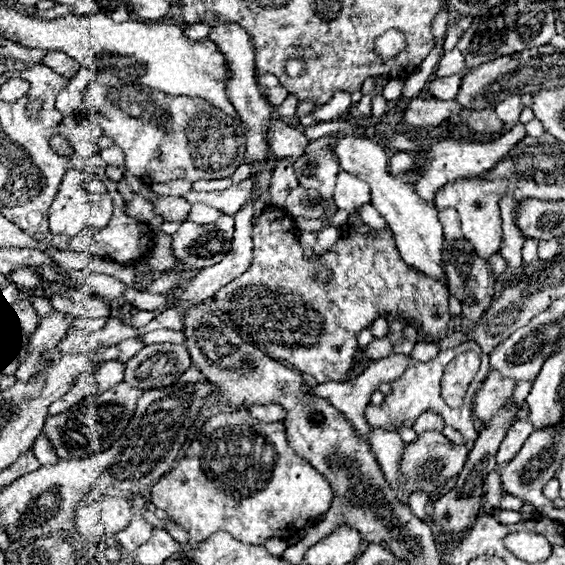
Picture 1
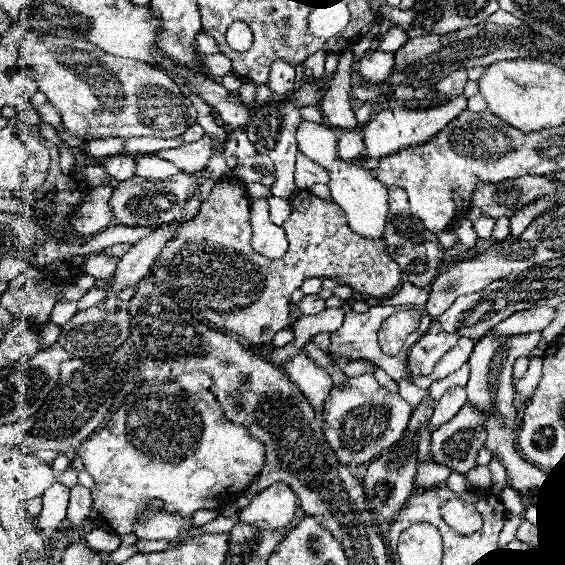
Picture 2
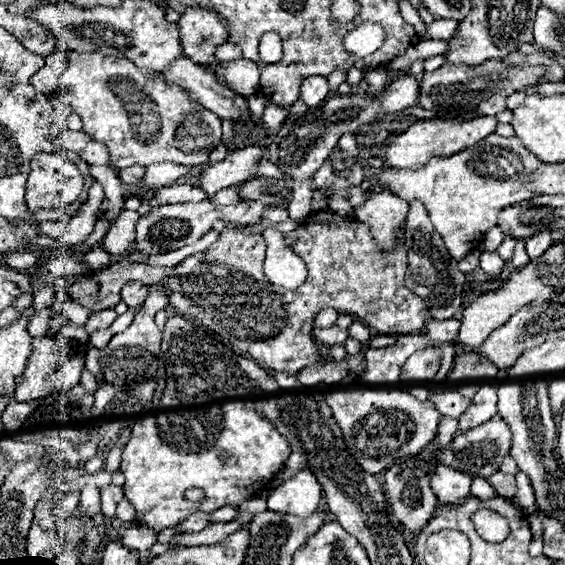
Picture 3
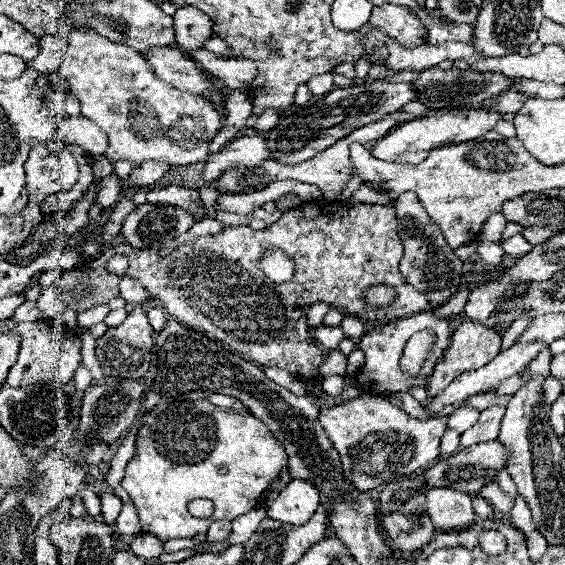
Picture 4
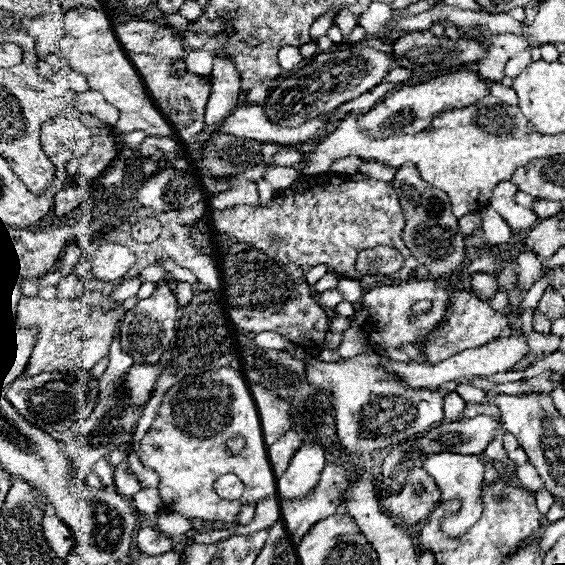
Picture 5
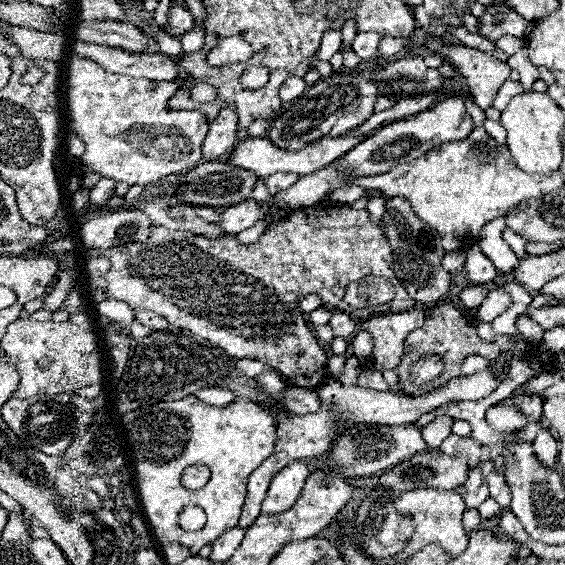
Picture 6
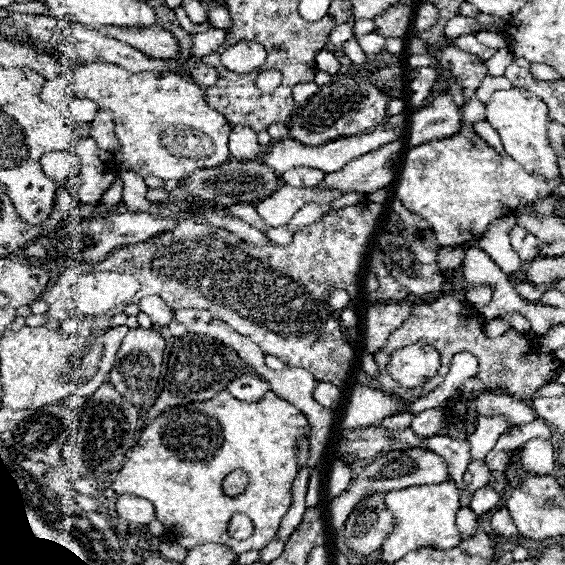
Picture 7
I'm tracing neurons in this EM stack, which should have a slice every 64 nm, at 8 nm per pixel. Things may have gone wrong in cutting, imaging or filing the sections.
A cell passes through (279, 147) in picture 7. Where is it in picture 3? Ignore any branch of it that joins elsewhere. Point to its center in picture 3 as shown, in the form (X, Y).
(239, 164)

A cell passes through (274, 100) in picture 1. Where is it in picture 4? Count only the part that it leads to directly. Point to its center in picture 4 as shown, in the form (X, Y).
(238, 73)

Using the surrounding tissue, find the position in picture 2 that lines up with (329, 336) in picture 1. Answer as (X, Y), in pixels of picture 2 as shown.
(264, 294)

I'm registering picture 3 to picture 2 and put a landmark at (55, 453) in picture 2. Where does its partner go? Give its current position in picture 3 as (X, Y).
(92, 452)

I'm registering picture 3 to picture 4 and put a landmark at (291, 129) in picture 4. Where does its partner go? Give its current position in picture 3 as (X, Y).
(293, 134)

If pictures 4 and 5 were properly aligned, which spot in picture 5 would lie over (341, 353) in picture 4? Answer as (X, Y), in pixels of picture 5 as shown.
(341, 310)

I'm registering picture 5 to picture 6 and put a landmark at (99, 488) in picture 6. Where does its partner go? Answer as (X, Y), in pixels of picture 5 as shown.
(101, 467)

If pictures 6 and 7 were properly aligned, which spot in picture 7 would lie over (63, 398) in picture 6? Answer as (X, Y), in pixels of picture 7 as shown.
(56, 404)

